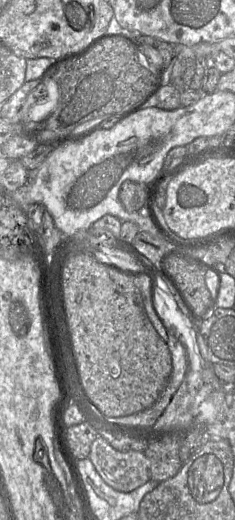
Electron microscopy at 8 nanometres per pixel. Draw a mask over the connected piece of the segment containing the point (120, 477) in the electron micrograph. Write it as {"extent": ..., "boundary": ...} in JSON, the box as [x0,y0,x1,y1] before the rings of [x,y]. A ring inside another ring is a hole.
{"extent":[88,436,150,493],"boundary":[[[101,436],[93,441],[88,458],[103,481],[116,491],[128,493],[150,480],[144,452],[118,451]]]}

